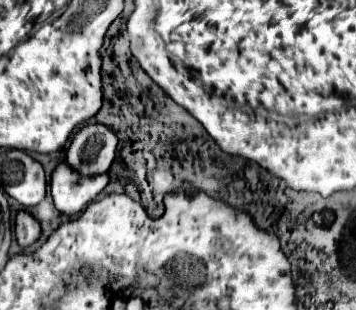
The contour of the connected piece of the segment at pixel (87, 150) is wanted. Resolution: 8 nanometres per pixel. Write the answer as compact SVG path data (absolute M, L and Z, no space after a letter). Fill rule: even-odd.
M88 125L74 137L66 151L66 163L78 175L102 175L110 169L116 155L118 139L112 129L104 125Z

